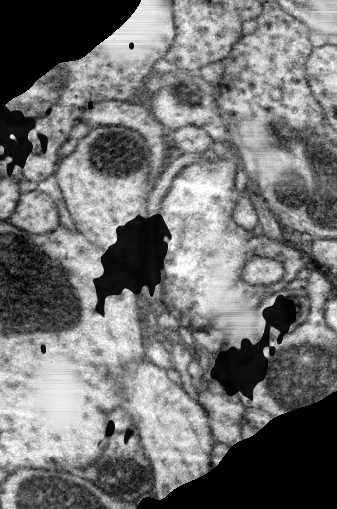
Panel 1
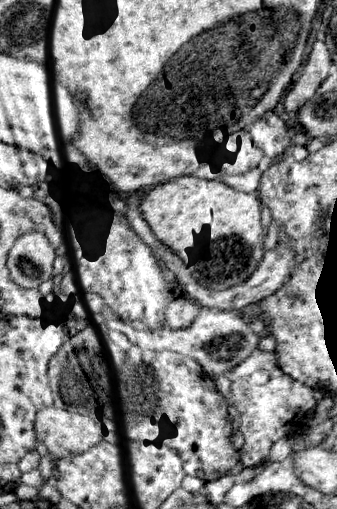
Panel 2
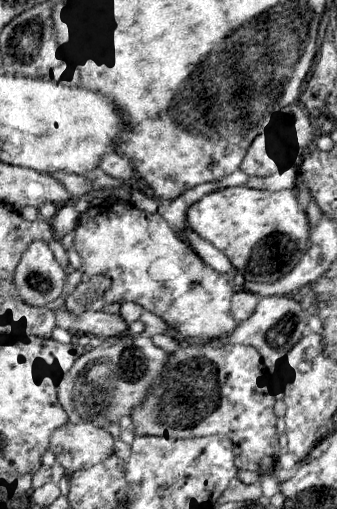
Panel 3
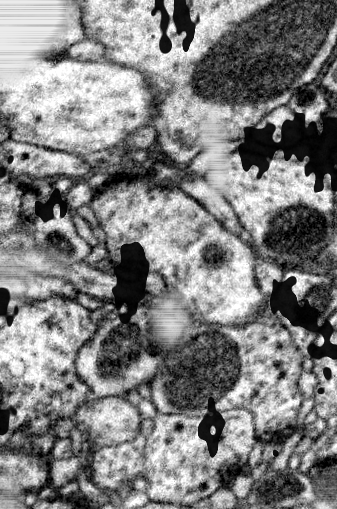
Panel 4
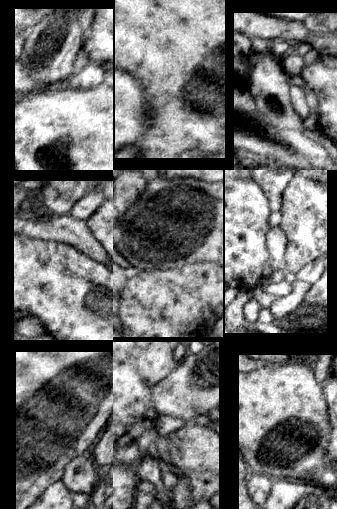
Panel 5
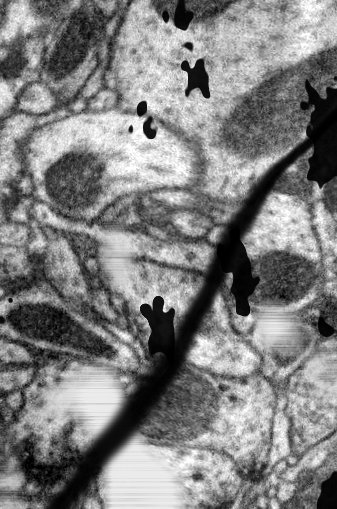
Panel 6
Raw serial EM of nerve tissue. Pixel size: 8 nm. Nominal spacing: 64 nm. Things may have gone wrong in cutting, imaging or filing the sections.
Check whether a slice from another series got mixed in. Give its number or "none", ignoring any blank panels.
none

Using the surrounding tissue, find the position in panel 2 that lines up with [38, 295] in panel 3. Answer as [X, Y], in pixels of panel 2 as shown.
[30, 274]

